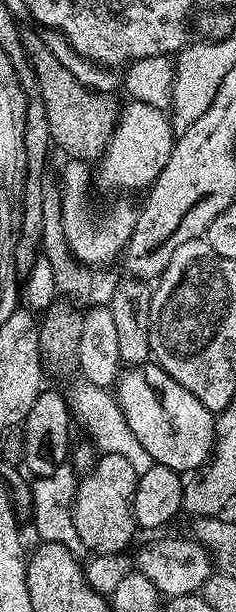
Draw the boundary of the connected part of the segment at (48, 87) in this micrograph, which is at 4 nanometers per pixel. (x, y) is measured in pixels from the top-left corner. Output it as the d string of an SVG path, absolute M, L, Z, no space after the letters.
M34 28L31 29L22 30L21 43L25 47L25 55L29 55L29 63L33 63L33 71L37 71L37 83L41 86L41 99L45 99L45 115L49 115L49 131L54 148L64 149L68 153L66 156L72 161L98 162L107 150L107 144L111 142L115 125L121 116L120 102L115 102L116 98L110 93L96 93L94 89L87 89L73 75L73 71L66 69L57 59L57 55L49 51L42 36L38 32L35 34Z

